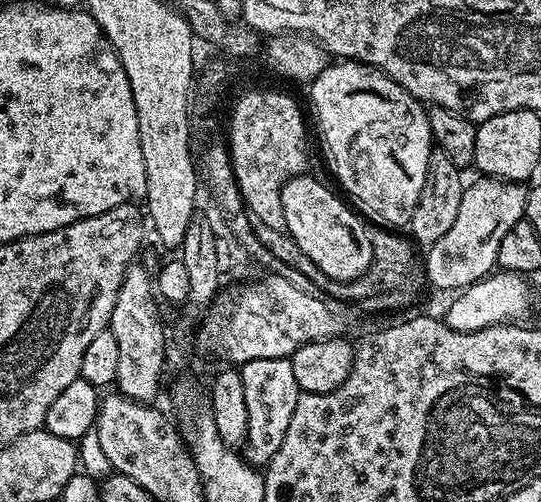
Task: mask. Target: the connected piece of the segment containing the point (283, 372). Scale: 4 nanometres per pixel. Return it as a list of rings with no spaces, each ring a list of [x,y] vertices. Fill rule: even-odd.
[[[286,357],[253,359],[241,367],[241,372],[245,383],[245,408],[249,411],[247,442],[241,446],[241,453],[250,464],[266,467],[285,439],[285,430],[293,420],[293,407],[297,407],[301,390]]]

